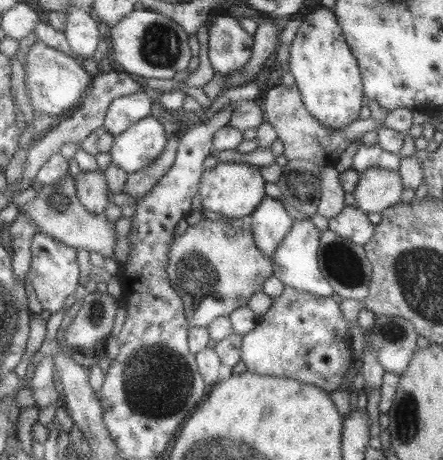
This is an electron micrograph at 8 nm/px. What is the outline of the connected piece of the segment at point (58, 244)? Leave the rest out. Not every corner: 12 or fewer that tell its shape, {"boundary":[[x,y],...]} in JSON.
{"boundary":[[40,232],[29,277],[44,309],[66,308],[79,282],[74,246]]}

